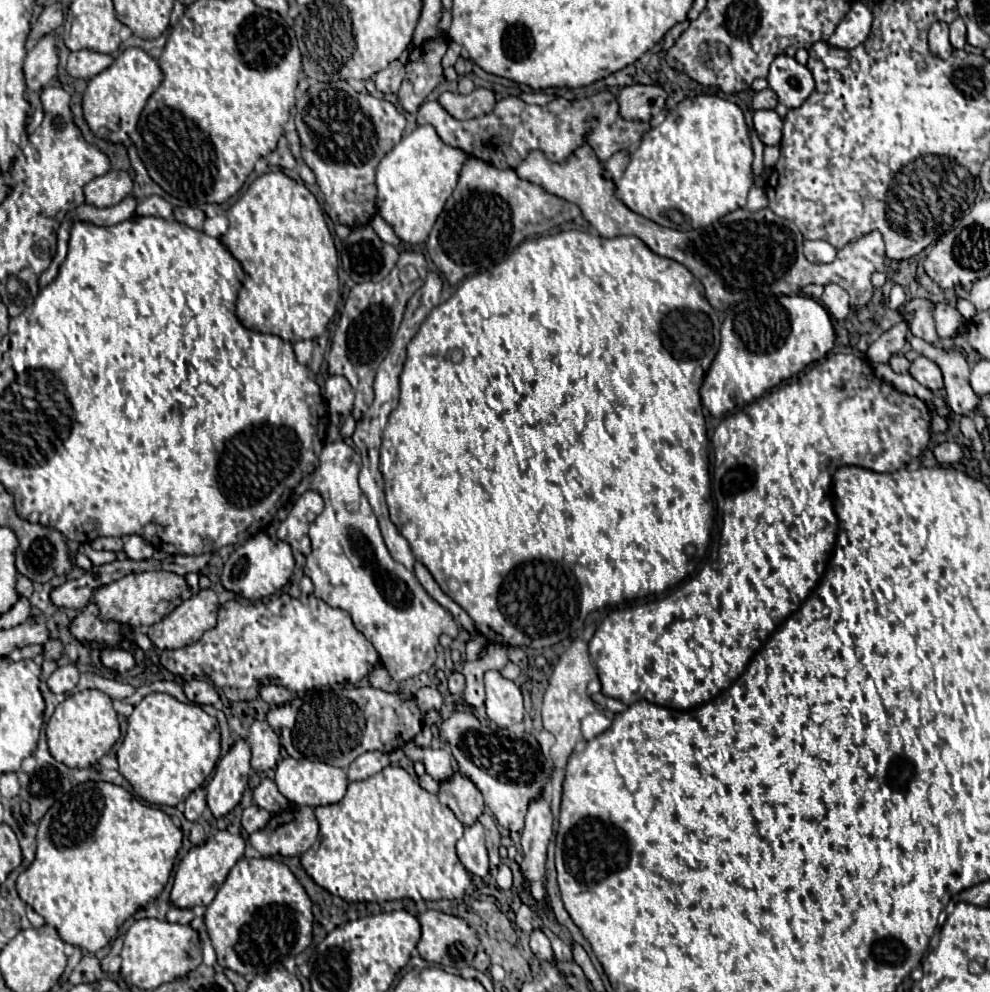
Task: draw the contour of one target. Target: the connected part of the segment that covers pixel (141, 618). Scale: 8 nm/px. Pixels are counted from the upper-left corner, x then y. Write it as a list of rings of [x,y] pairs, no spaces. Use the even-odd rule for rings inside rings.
[[[154,570],[154,572],[138,572],[128,574],[110,586],[102,586],[94,594],[94,602],[100,608],[100,616],[106,620],[116,620],[130,626],[152,626],[164,616],[168,616],[178,604],[182,604],[186,598],[192,596],[190,586],[186,584],[184,576],[178,576],[174,572],[166,570]]]

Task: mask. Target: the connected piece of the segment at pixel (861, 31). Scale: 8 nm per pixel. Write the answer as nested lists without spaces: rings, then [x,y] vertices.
[[[854,2],[850,12],[844,16],[844,20],[838,24],[834,34],[828,38],[828,44],[832,48],[852,50],[860,46],[870,32],[872,26],[872,12],[862,2]]]

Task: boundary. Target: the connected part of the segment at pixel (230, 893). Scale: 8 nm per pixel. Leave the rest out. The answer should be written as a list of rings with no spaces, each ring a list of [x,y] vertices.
[[[242,858],[230,870],[226,882],[218,890],[214,902],[204,912],[206,930],[222,968],[230,968],[242,976],[256,976],[280,968],[288,956],[298,956],[312,940],[312,902],[290,872],[290,868],[272,858]]]

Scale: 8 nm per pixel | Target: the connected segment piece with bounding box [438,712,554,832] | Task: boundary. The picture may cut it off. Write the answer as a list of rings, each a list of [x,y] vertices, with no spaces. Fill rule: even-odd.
[[[456,712],[444,720],[438,736],[446,742],[446,748],[450,748],[458,770],[478,786],[496,822],[510,832],[522,832],[530,800],[538,800],[544,794],[554,770],[552,760],[542,754],[538,740],[522,728],[506,730],[484,726],[466,712]]]

